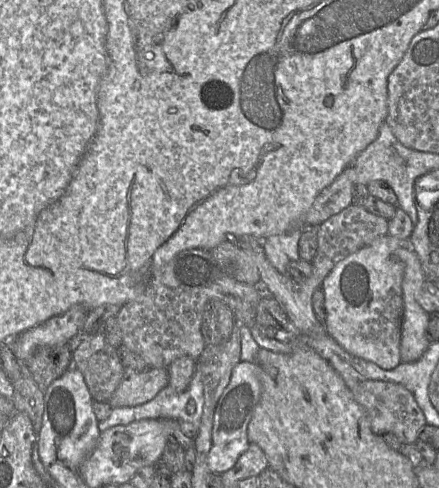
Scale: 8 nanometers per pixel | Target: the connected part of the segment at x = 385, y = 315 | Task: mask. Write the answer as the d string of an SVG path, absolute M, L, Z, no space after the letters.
M389 234L340 261L322 283L325 298L325 329L345 351L373 362L382 369L392 370L402 361L400 357L401 326L404 313L402 281L403 264L392 260L392 253L399 247L410 247L410 241L402 241Z

